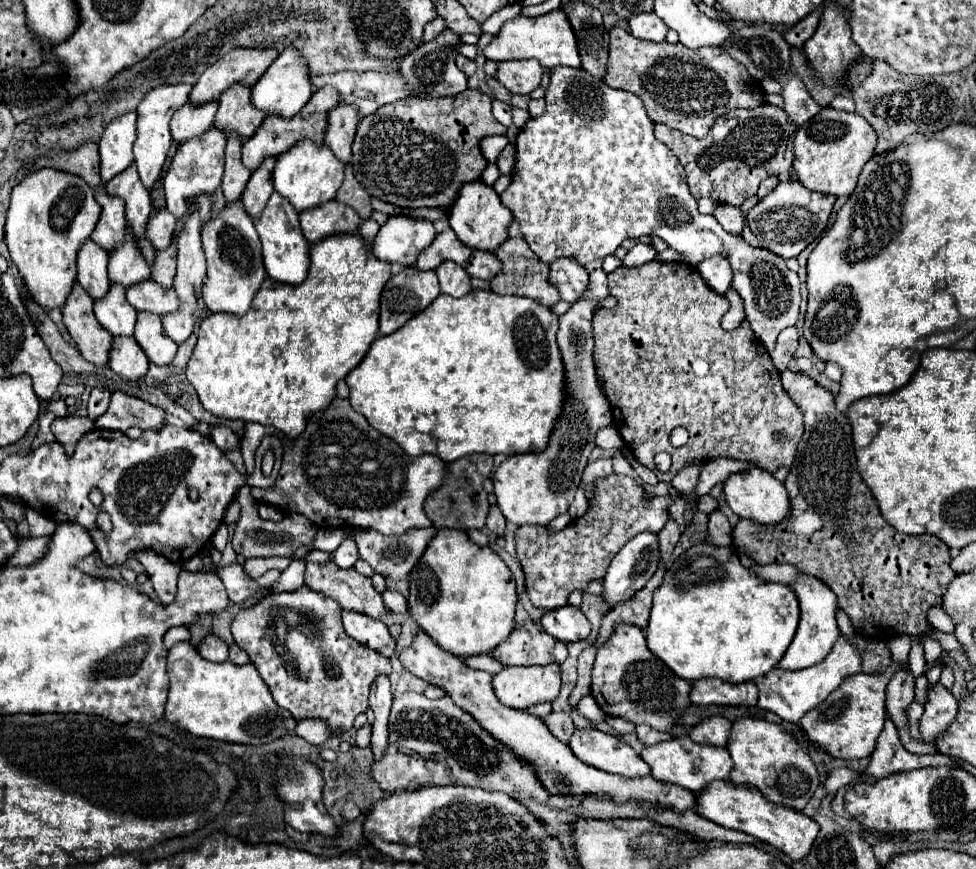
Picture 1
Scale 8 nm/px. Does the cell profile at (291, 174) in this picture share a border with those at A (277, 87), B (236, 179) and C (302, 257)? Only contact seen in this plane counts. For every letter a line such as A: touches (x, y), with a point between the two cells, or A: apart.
A: apart
B: apart
C: touches (287, 200)

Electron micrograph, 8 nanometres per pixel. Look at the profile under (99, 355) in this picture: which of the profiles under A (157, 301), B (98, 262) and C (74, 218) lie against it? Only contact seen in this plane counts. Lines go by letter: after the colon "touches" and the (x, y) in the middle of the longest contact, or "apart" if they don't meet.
A: apart
B: touches (85, 291)
C: touches (68, 296)

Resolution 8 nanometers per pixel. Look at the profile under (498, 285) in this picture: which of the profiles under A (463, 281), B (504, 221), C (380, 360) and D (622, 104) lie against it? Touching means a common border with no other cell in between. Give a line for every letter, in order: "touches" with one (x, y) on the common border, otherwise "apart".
A: apart
B: touches (501, 243)
C: touches (519, 295)
D: touches (534, 251)

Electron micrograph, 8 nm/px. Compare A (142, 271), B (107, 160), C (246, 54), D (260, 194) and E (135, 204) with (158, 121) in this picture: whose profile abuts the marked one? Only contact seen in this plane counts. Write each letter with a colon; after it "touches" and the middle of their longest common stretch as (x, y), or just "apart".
A: apart
B: touches (135, 137)
C: touches (189, 93)
D: apart
E: touches (140, 178)

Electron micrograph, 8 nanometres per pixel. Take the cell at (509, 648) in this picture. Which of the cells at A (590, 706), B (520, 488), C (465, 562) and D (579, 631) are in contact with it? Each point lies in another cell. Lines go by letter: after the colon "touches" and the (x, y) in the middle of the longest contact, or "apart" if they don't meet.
A: apart
B: apart
C: touches (504, 640)
D: touches (550, 634)

